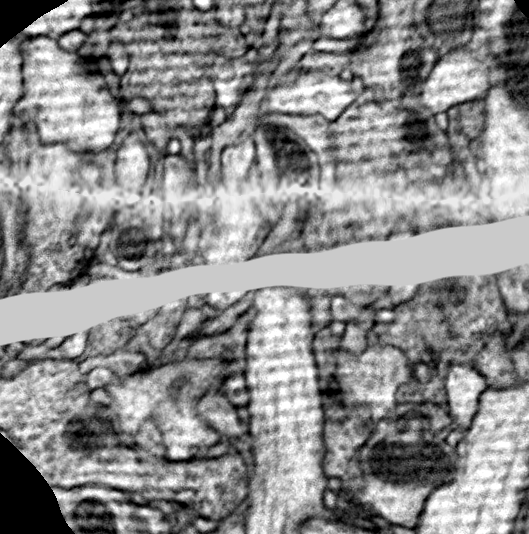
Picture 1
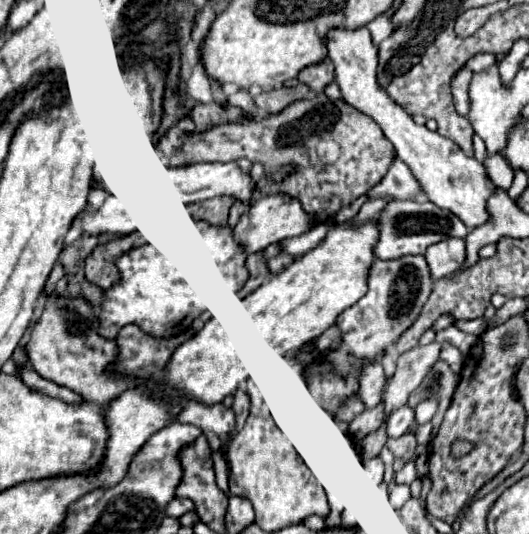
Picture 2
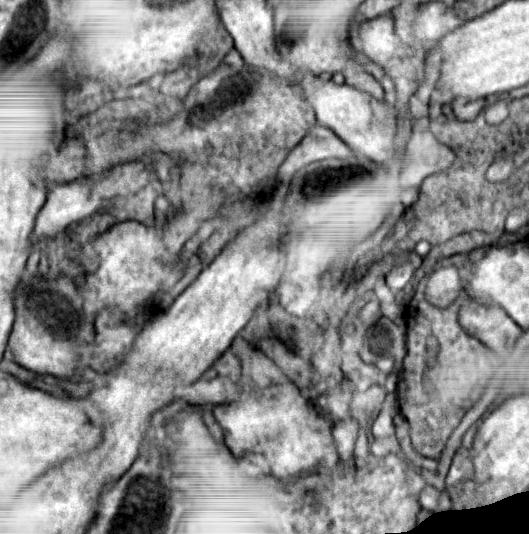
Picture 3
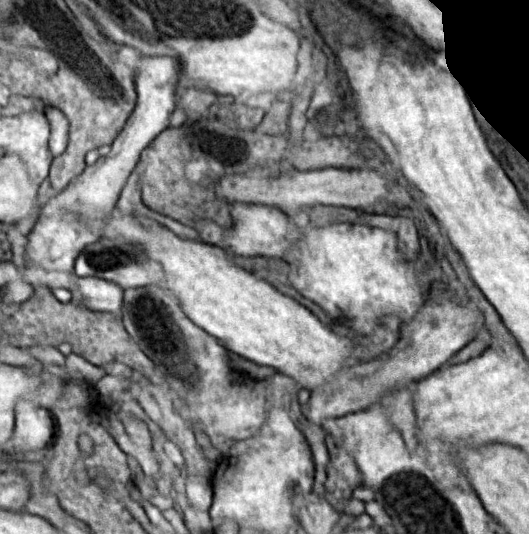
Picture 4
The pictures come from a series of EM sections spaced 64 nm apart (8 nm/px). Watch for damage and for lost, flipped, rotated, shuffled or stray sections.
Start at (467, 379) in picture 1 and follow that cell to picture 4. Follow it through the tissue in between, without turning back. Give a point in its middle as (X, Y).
(346, 189)

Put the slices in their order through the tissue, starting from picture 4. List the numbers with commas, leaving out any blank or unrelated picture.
4, 2, 3, 1

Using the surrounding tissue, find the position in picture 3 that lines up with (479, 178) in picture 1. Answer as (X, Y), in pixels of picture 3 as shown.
(168, 76)

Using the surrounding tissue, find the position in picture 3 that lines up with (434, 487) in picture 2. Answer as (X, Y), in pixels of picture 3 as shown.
(416, 429)

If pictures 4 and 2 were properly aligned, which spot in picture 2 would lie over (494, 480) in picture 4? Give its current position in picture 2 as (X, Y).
(31, 522)

